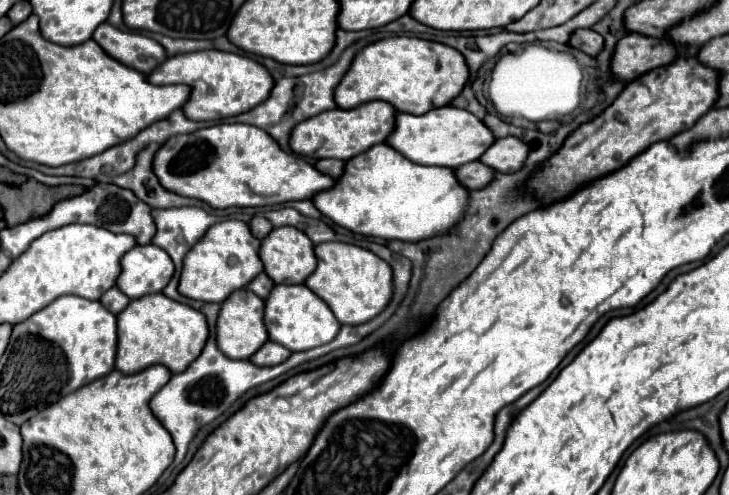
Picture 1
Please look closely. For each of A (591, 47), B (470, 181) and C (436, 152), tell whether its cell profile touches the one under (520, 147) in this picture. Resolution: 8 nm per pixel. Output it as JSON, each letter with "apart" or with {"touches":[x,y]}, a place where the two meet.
{"A":"apart","B":{"touches":[488,165]},"C":{"touches":[487,149]}}

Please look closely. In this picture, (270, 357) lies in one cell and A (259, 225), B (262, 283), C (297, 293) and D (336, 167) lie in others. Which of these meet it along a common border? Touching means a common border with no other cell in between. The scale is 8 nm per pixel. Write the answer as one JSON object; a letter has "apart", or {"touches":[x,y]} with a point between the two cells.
{"A":"apart","B":"apart","C":{"touches":[281,345]},"D":"apart"}

